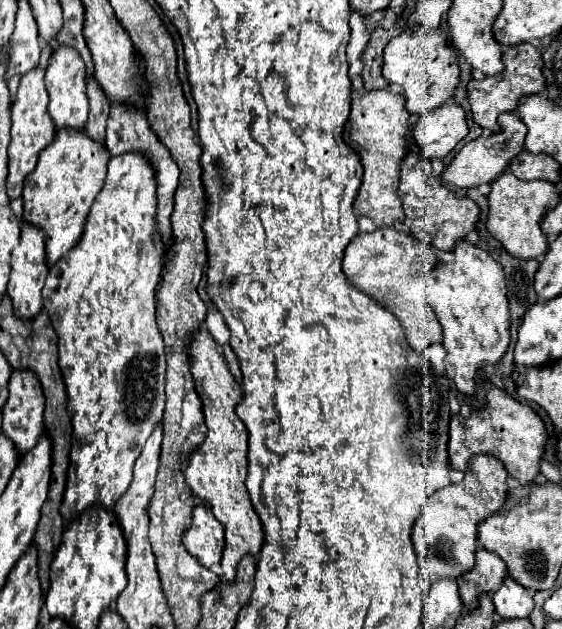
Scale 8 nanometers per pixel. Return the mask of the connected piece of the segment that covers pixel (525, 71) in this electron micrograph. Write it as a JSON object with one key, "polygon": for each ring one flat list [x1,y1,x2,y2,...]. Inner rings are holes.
{"polygon":[[520,43,516,47,508,47,502,61,504,61,502,73,494,75,494,77,486,77,482,81,472,79,468,83,468,101,472,107,474,121,480,127,486,127,494,133,500,131,500,125,496,121,500,113,512,113,516,109,520,97,536,95,536,93,544,91,544,75,542,75,544,61,542,61,542,53,532,43]]}

